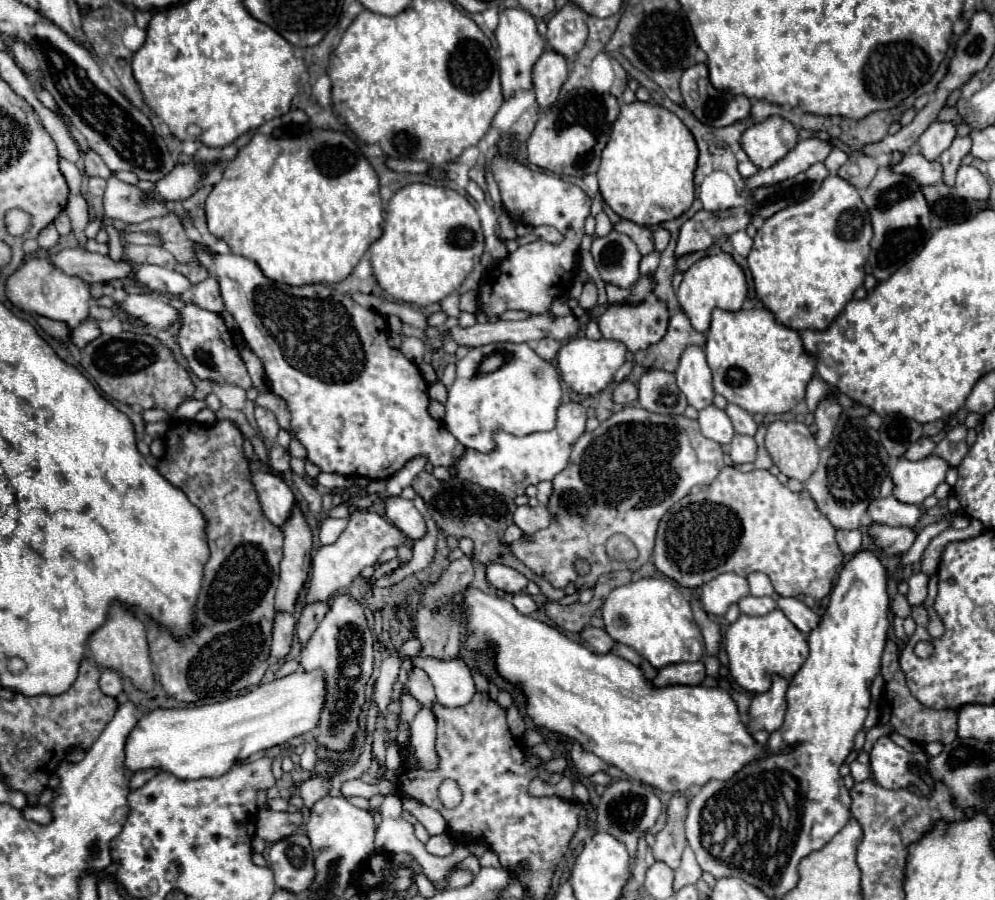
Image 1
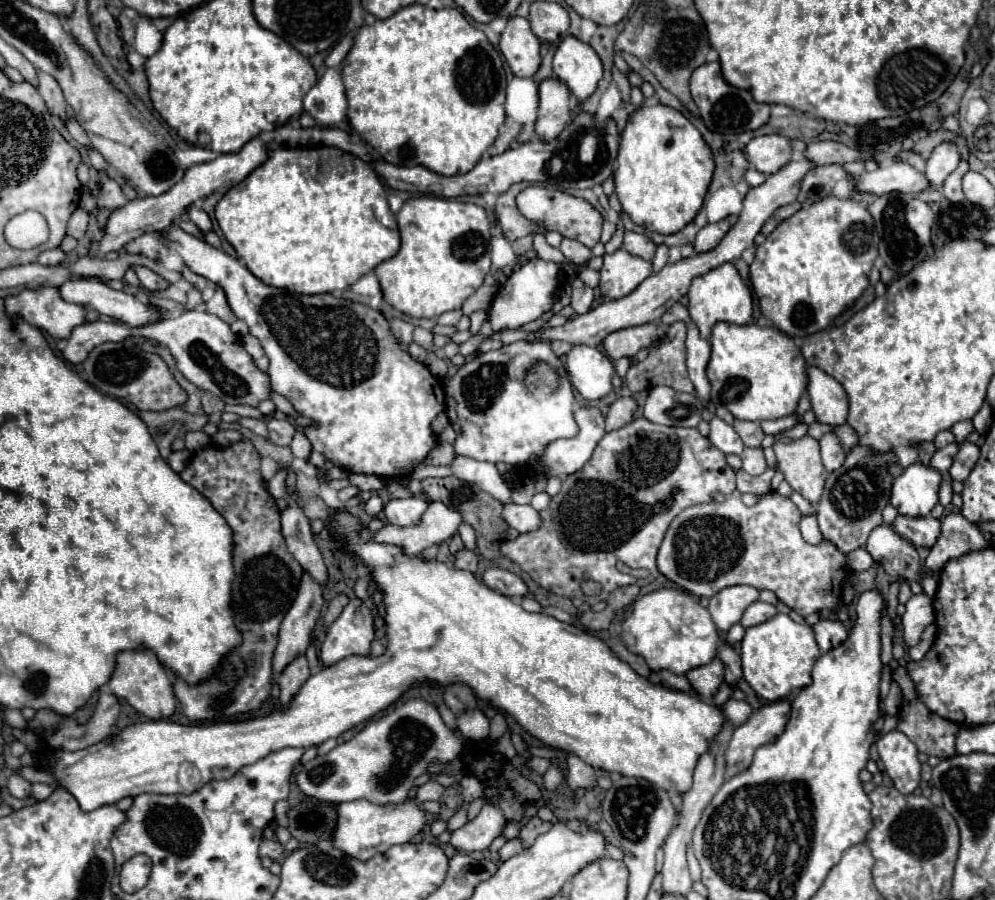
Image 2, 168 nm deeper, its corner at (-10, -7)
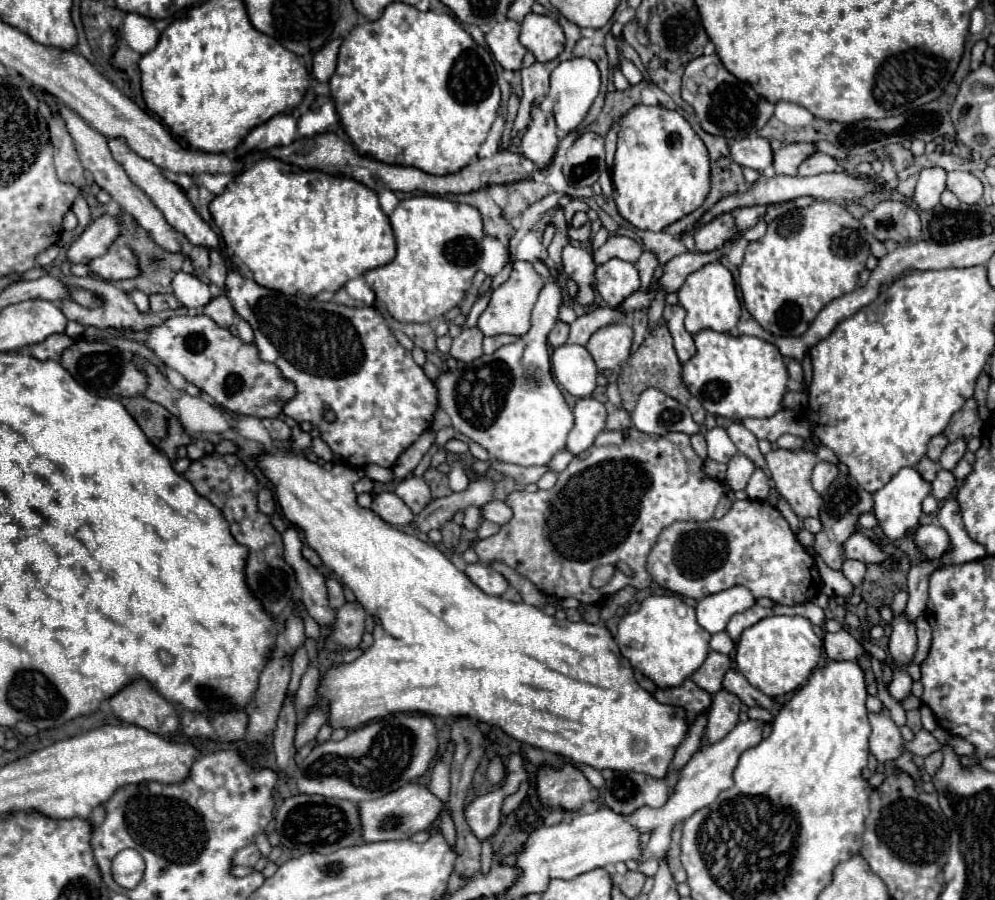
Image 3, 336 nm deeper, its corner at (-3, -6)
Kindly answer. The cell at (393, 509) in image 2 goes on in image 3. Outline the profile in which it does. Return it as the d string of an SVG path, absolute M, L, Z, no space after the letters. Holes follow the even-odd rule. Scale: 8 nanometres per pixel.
M381 493L373 499L371 509L383 517L391 525L407 525L413 521L413 511L395 495L395 493Z

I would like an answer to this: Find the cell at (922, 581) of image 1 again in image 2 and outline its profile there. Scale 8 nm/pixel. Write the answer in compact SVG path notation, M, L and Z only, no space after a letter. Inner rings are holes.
M916 594L906 602L906 612L902 616L904 626L904 640L908 646L918 644L922 630L934 622L934 606L932 598L926 594Z

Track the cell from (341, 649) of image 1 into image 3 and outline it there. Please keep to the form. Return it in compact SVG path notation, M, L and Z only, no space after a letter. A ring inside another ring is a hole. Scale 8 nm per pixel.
M345 603L337 611L337 623L333 627L333 633L327 641L327 649L341 651L341 649L355 649L361 643L361 637L365 633L365 609L361 603Z

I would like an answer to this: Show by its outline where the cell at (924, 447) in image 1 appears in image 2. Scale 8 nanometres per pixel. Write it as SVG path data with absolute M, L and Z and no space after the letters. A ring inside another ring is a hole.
M948 444L948 446L940 448L940 450L936 450L934 456L932 456L932 460L930 460L930 466L932 466L934 470L938 470L938 472L944 474L944 472L950 468L956 450L958 450L958 444Z

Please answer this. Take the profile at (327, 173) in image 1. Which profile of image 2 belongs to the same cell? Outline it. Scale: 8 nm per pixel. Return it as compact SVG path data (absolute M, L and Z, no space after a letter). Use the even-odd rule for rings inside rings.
M336 146L272 148L266 162L246 180L230 188L216 204L216 220L238 258L262 282L298 294L348 290L360 276L392 258L400 248L396 218L388 206L384 186L374 168Z

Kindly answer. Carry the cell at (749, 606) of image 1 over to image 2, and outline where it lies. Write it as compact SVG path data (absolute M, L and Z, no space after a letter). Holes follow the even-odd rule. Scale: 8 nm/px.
M754 602L746 608L746 612L742 616L742 624L744 624L744 628L750 628L750 626L756 626L756 624L762 624L762 622L770 620L776 614L778 614L776 606L766 604L766 602Z

